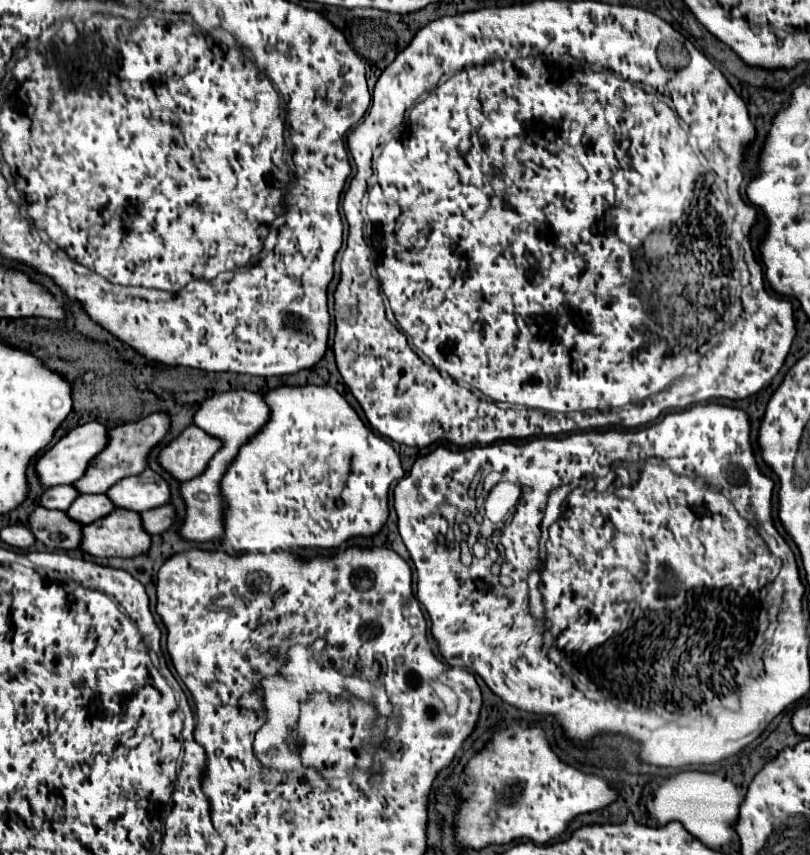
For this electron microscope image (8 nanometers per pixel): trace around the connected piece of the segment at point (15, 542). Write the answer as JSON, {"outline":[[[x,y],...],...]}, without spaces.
{"outline":[[[9,525],[1,531],[1,539],[15,549],[29,549],[37,545],[37,539],[31,535],[27,525]]]}

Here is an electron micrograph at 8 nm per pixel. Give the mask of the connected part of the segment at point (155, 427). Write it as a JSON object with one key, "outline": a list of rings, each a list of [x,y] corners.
{"outline":[[[155,411],[147,415],[145,419],[133,421],[133,423],[123,423],[119,427],[109,429],[109,445],[103,453],[99,453],[87,473],[75,483],[79,493],[105,493],[109,487],[113,487],[117,481],[131,477],[131,475],[141,475],[141,471],[147,469],[149,453],[153,451],[155,445],[159,445],[171,429],[171,415],[165,411]]]}

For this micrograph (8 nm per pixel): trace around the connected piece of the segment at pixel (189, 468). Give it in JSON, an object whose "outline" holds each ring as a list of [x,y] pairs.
{"outline":[[[197,425],[187,427],[175,441],[159,453],[159,463],[179,481],[189,481],[209,465],[209,459],[221,449],[221,441],[201,431]]]}

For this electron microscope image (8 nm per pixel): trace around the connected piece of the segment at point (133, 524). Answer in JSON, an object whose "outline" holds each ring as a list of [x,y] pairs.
{"outline":[[[115,509],[107,517],[93,521],[83,527],[83,543],[81,549],[95,557],[137,557],[145,555],[151,547],[151,535],[141,527],[141,513]]]}

